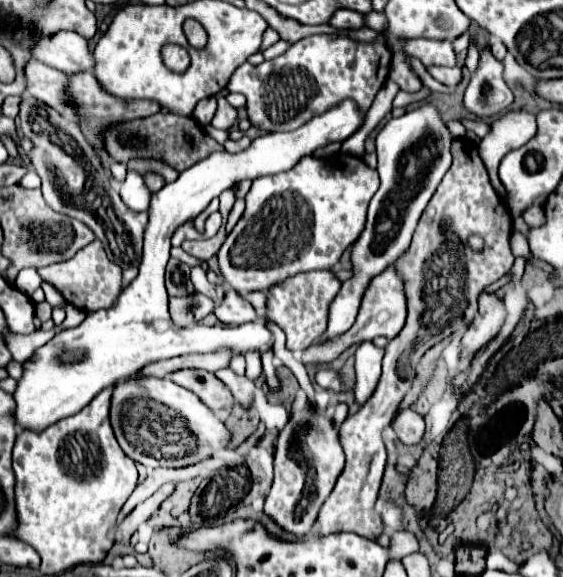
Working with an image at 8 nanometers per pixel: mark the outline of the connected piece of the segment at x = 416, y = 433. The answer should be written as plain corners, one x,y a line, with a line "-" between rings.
403,409
401,413
397,413
397,417
391,423
393,423
395,435
405,445
413,445
423,437
423,429
425,429
423,417
419,413
415,413
413,409

